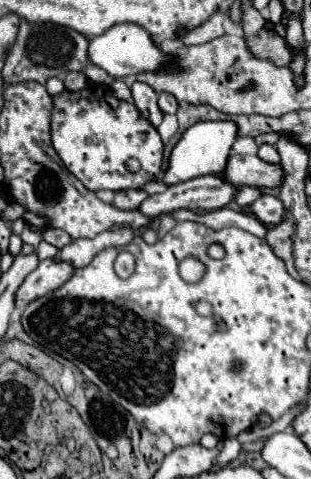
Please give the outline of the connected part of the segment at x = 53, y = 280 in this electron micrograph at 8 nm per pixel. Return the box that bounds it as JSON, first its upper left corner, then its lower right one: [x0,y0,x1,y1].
[17,259,73,309]

